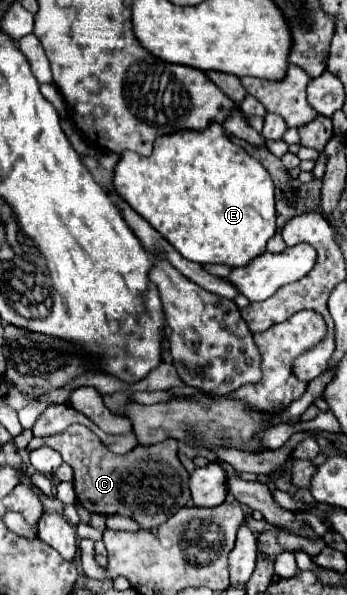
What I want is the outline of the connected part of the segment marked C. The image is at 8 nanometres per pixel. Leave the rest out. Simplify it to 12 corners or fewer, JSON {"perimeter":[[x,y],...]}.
{"perimeter":[[82,424],[50,446],[74,470],[76,500],[142,528],[188,504],[176,440],[104,448]]}

